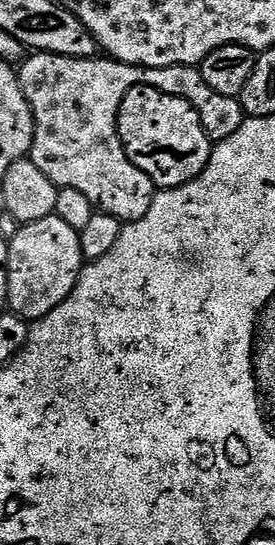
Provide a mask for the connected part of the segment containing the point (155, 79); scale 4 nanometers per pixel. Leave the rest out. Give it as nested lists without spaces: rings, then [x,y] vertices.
[[[34,52],[20,62],[19,80],[23,95],[33,112],[33,146],[28,151],[28,160],[33,161],[35,167],[39,167],[39,171],[43,171],[43,175],[47,175],[47,179],[51,179],[60,188],[74,189],[87,195],[94,210],[109,213],[112,217],[119,218],[122,223],[143,219],[143,215],[151,211],[155,192],[149,176],[139,171],[139,167],[135,167],[131,159],[127,159],[117,130],[119,107],[131,87],[146,85],[187,99],[187,103],[191,103],[191,107],[195,107],[195,111],[201,115],[201,122],[209,140],[214,143],[235,135],[235,131],[239,131],[239,127],[247,119],[238,98],[219,95],[219,91],[214,91],[208,85],[207,79],[203,79],[200,68],[191,65],[143,69],[140,65],[124,65],[122,61],[106,59],[101,55],[64,57],[54,53]]]

